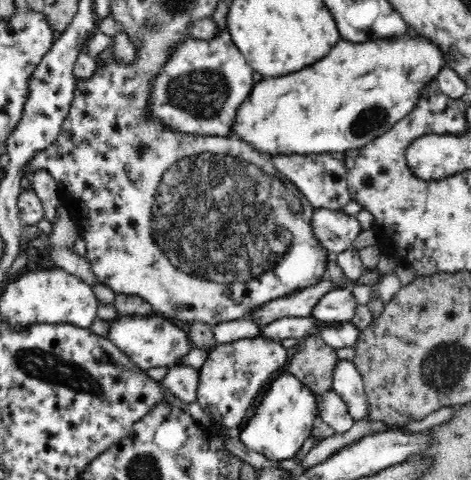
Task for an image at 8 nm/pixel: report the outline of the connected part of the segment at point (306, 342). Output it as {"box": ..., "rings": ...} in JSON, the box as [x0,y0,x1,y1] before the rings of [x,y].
{"box":[288,331,337,398],"rings":[[[312,331],[299,341],[298,350],[288,364],[288,372],[319,398],[323,392],[332,388],[337,360],[336,349],[324,342],[319,331]]]}

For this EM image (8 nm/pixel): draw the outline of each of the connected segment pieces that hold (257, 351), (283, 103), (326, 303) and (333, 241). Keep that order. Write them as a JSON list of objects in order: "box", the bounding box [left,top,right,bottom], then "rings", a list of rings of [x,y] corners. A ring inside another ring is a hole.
[{"box":[196,336,286,428],"rings":[[[261,336],[242,338],[226,344],[218,343],[207,353],[203,365],[197,369],[196,402],[222,428],[241,428],[258,392],[270,383],[270,376],[286,364],[286,359],[286,348],[282,343]]]},{"box":[229,34,444,157],"rings":[[[416,34],[390,41],[352,44],[340,42],[330,54],[326,54],[326,58],[314,66],[256,82],[246,100],[238,106],[236,114],[240,124],[238,128],[234,128],[234,124],[231,126],[229,137],[240,138],[240,141],[250,144],[256,152],[270,154],[272,157],[274,154],[322,154],[362,148],[410,113],[418,102],[421,88],[430,79],[436,79],[440,67],[444,67],[444,61],[434,43],[427,42]]]},{"box":[311,288,358,324],"rings":[[[342,288],[322,296],[322,300],[318,300],[318,306],[314,306],[311,316],[321,324],[350,321],[354,318],[358,305],[352,288]]]},{"box":[309,209,362,257],"rings":[[[314,209],[309,225],[320,246],[331,257],[352,249],[354,240],[362,232],[356,217],[342,210]]]}]

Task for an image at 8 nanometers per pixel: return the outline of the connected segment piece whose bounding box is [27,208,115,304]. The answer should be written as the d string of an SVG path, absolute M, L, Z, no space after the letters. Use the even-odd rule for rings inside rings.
M64 208L58 212L58 222L53 223L51 229L48 236L39 235L34 240L27 241L27 246L36 248L36 252L46 252L54 260L56 268L64 269L89 284L101 304L114 304L115 292L104 282L100 282L94 269L90 269L90 261L86 256L80 256L76 252L74 246L81 234Z

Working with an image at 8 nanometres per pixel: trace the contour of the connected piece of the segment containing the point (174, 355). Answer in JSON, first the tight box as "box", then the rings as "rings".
{"box":[105,313,193,371],"rings":[[[118,313],[114,320],[108,321],[108,334],[105,337],[145,371],[152,367],[172,366],[176,364],[176,360],[193,348],[186,331],[170,323],[168,318],[160,314],[145,317]]]}

